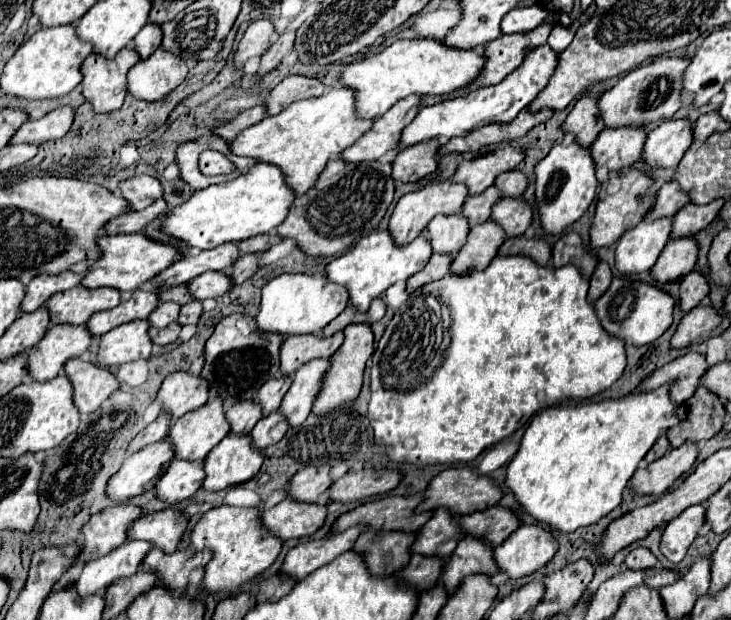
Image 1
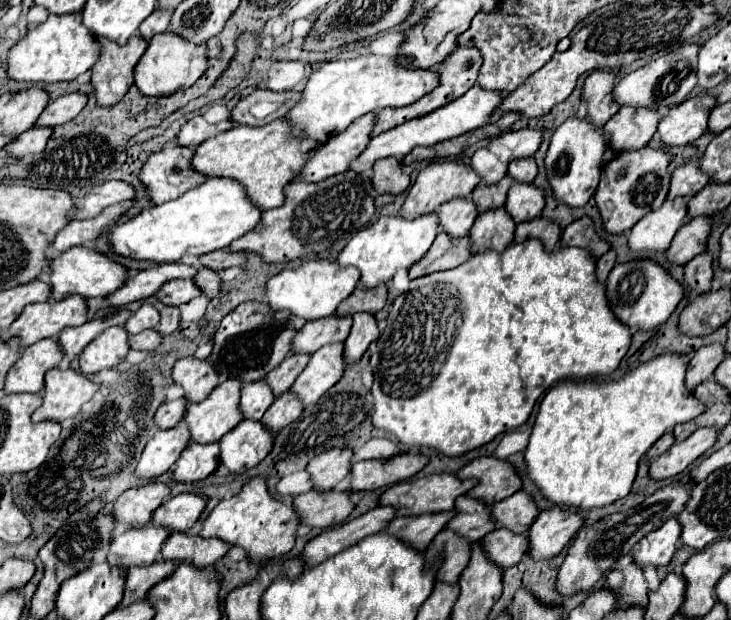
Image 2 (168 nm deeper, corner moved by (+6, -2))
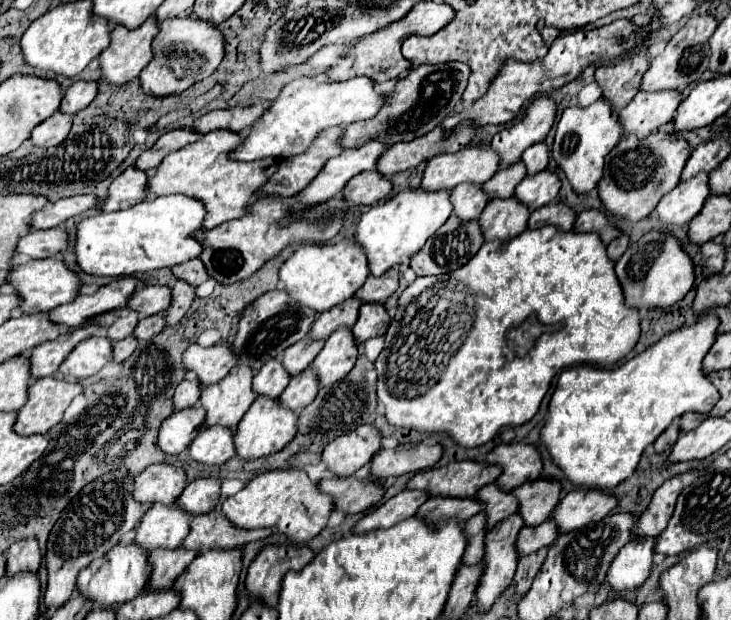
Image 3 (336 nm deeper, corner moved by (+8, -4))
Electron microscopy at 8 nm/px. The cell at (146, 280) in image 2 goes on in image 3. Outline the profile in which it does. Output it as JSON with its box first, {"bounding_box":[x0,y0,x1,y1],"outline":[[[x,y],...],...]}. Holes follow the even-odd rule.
{"bounding_box":[48,279,138,329],"outline":[[[114,279],[110,285],[100,287],[92,295],[78,295],[74,301],[54,307],[48,313],[48,319],[56,325],[66,325],[68,329],[80,327],[84,321],[94,319],[96,315],[102,315],[106,311],[122,309],[126,305],[126,299],[134,293],[138,287],[136,279]]]}

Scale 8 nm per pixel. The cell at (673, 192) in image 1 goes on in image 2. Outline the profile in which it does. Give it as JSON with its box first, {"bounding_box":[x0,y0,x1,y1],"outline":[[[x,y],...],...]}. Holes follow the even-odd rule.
{"bounding_box":[666,161,708,199],"outline":[[[690,161],[682,167],[678,167],[672,173],[670,181],[670,191],[666,199],[676,199],[676,197],[694,197],[700,189],[708,185],[708,175],[698,171],[698,163]]]}

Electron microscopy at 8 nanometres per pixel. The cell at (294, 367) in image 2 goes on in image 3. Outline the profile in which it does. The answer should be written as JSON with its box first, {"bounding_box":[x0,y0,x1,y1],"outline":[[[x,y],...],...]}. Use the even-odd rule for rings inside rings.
{"bounding_box":[282,337,324,377],"outline":[[[304,337],[302,341],[294,343],[292,347],[288,347],[284,351],[282,363],[290,371],[290,375],[294,377],[294,375],[302,373],[306,369],[306,365],[310,365],[316,359],[316,355],[322,351],[322,347],[324,347],[324,341],[322,339],[320,341],[314,341],[310,337],[308,339]]]}

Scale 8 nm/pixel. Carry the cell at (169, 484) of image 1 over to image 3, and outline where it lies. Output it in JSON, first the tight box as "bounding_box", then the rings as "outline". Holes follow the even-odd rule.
{"bounding_box":[190,425,236,465],"outline":[[[212,425],[204,427],[198,437],[190,445],[190,455],[198,463],[206,465],[222,465],[236,455],[234,447],[234,431]]]}

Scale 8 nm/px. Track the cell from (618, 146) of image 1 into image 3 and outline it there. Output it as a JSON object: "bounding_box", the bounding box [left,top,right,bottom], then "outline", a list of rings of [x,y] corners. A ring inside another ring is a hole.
{"bounding_box":[620,91,682,137],"outline":[[[640,91],[630,105],[620,111],[620,119],[626,133],[636,133],[646,137],[656,131],[660,125],[668,123],[674,117],[682,101],[680,91]]]}

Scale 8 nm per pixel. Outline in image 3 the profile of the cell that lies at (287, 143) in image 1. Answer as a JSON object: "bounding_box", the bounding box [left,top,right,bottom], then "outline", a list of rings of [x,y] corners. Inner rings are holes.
{"bounding_box":[146,131,278,229],"outline":[[[214,131],[202,135],[196,143],[182,147],[162,159],[162,163],[154,169],[152,177],[148,177],[146,189],[150,197],[180,193],[204,203],[206,215],[202,221],[202,229],[214,229],[216,225],[236,219],[246,213],[248,197],[266,183],[266,179],[278,169],[278,159],[260,159],[254,163],[234,163],[226,159],[226,155],[238,147],[238,135],[232,131]]]}

